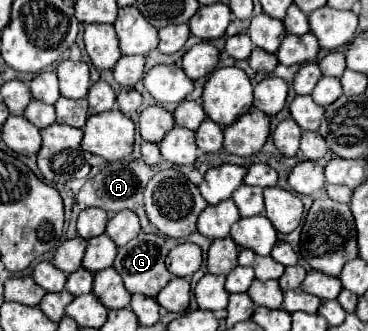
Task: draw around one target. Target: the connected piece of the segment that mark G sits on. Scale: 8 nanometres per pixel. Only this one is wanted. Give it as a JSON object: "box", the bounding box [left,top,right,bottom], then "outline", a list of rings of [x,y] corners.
{"box":[113,232,173,298],"outline":[[[141,232],[139,236],[135,236],[131,242],[127,242],[125,246],[121,246],[117,250],[117,258],[113,268],[121,274],[125,288],[135,294],[145,294],[155,298],[159,294],[159,290],[163,290],[167,286],[167,282],[173,278],[169,274],[169,270],[165,268],[165,256],[167,256],[167,246],[165,246],[165,236],[161,234],[145,234]]]}

